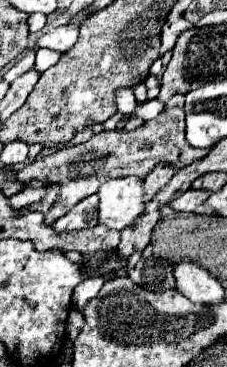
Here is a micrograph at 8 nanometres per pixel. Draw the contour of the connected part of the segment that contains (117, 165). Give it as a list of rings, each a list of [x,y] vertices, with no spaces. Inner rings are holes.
[[[173,95],[167,101],[165,111],[159,117],[145,121],[135,131],[123,131],[123,129],[103,131],[103,133],[93,135],[87,143],[61,149],[45,159],[37,159],[31,165],[23,167],[19,171],[19,179],[27,179],[27,181],[29,179],[47,181],[49,179],[51,185],[61,187],[59,199],[55,201],[55,207],[51,207],[51,211],[45,215],[43,223],[53,225],[55,219],[63,217],[63,213],[67,213],[71,207],[75,207],[75,203],[79,203],[79,199],[85,199],[87,195],[97,193],[99,187],[107,179],[129,177],[129,175],[145,179],[153,171],[153,167],[159,163],[167,163],[175,169],[181,169],[181,167],[191,165],[193,161],[203,159],[209,151],[199,151],[199,149],[191,147],[185,139],[183,101],[185,101],[183,95]]]

